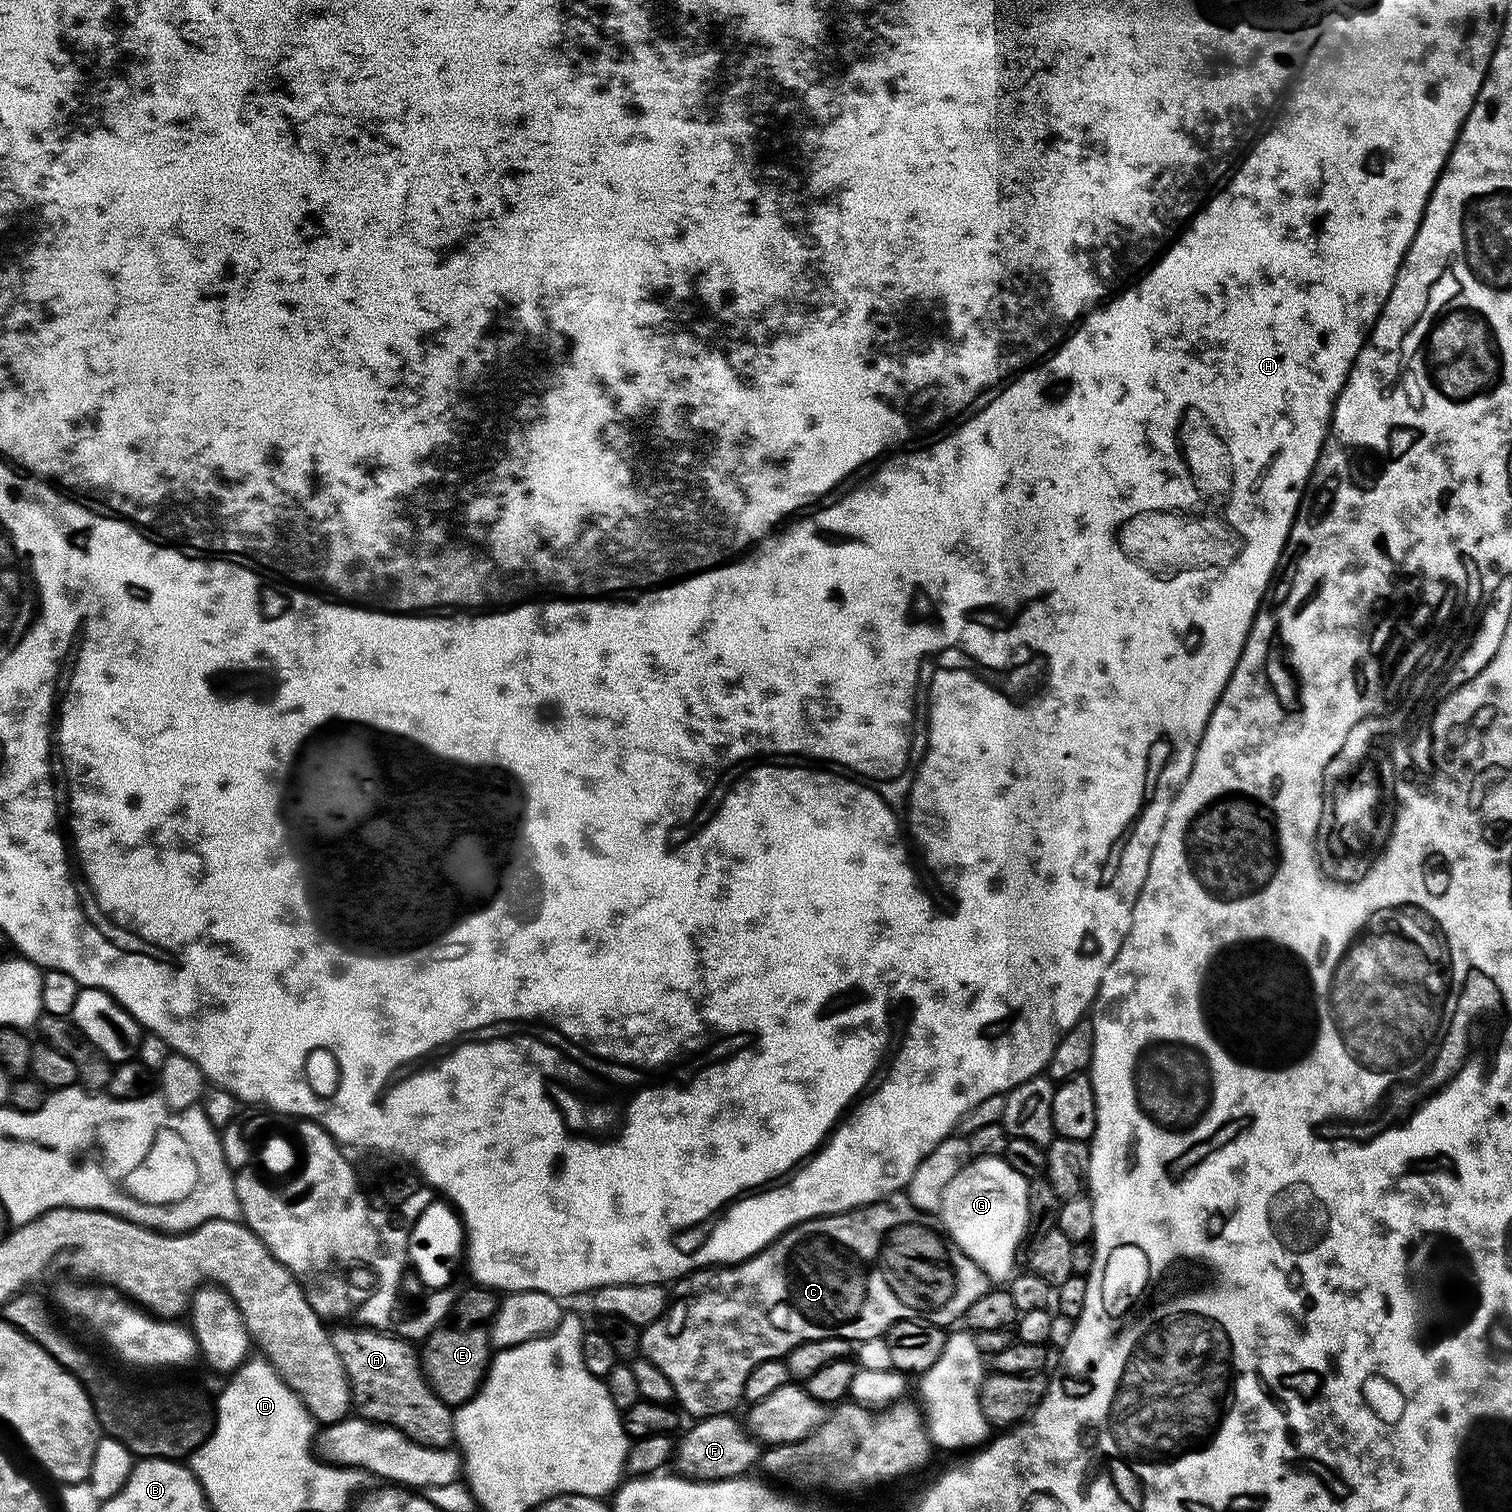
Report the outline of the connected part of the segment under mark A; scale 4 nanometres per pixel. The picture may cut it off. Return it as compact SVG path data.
M340 1326L337 1332L331 1333L332 1345L334 1350L338 1350L338 1358L342 1362L342 1366L348 1375L348 1386L352 1390L352 1403L354 1412L359 1419L373 1420L375 1424L389 1424L392 1428L397 1428L402 1434L409 1436L414 1442L423 1444L426 1448L447 1448L453 1443L452 1434L452 1413L453 1409L447 1404L443 1404L439 1398L432 1392L431 1386L428 1385L428 1379L424 1376L424 1371L420 1368L420 1354L415 1347L411 1348L404 1340L399 1340L396 1336L387 1336L389 1333L384 1330L373 1330L363 1326Z

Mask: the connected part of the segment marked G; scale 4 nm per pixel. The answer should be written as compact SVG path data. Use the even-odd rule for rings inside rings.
M981 1156L969 1159L960 1172L954 1174L954 1178L950 1178L946 1194L942 1194L939 1215L942 1217L943 1231L988 1275L989 1281L1008 1282L1014 1275L1012 1267L1016 1264L1016 1251L1024 1240L1024 1231L1027 1230L1028 1224L1030 1225L1028 1181L1028 1178L1008 1164L1004 1158Z

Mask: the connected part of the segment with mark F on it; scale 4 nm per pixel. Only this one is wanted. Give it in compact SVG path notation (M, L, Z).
M735 1415L705 1416L674 1448L674 1468L679 1475L698 1481L734 1480L743 1477L752 1467L757 1467L762 1456L762 1444L743 1423L735 1420Z

